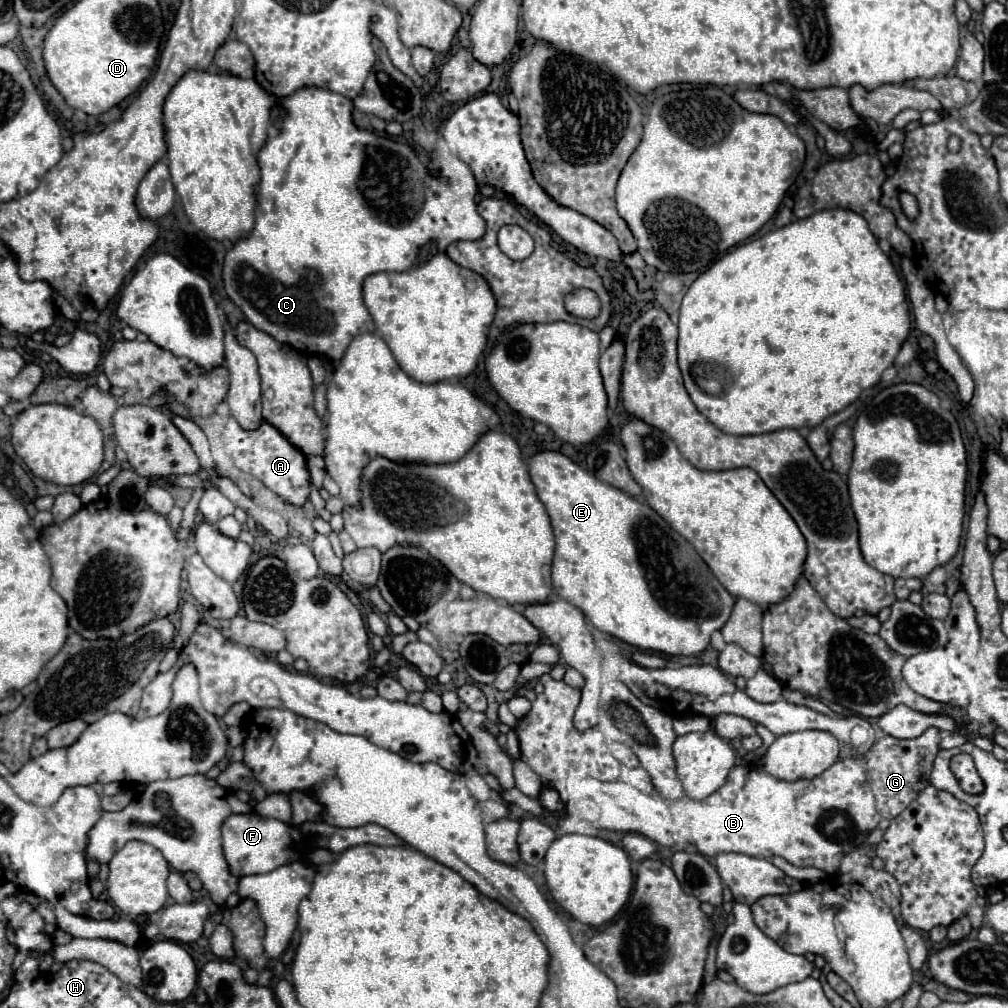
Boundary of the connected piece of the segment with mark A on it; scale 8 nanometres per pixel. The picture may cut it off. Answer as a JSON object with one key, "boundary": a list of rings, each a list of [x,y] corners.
{"boundary":[[[228,418],[222,430],[222,442],[226,454],[236,462],[242,472],[258,478],[266,488],[276,492],[284,502],[292,506],[304,506],[310,496],[310,472],[306,468],[306,456],[300,448],[288,442],[288,438],[266,420],[254,430],[244,430],[234,418]]]}

